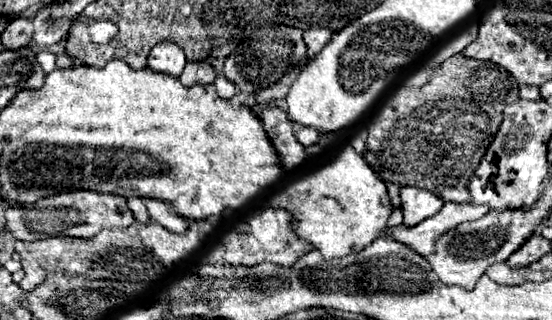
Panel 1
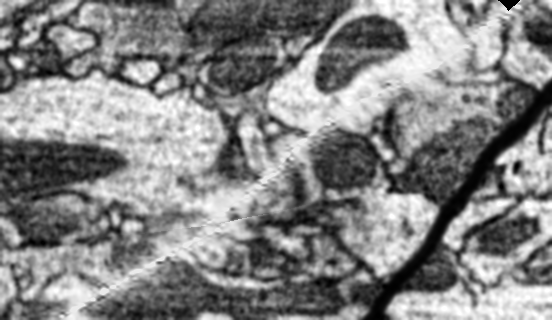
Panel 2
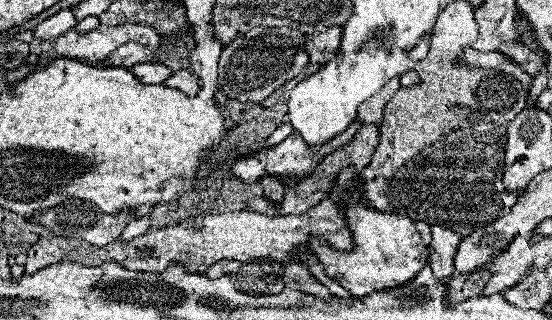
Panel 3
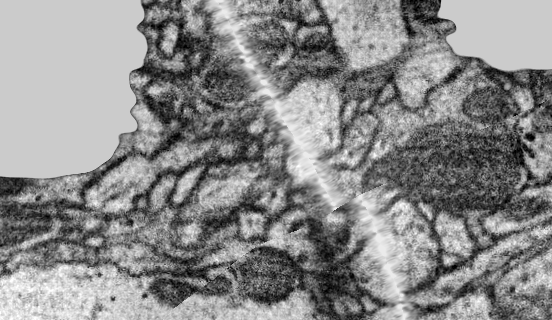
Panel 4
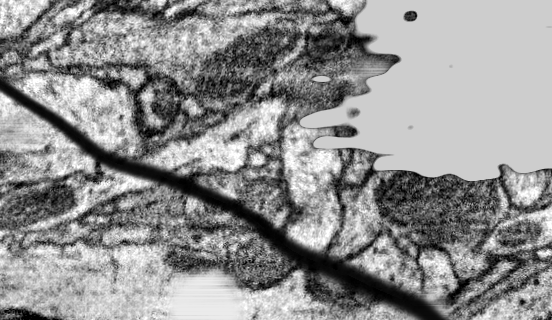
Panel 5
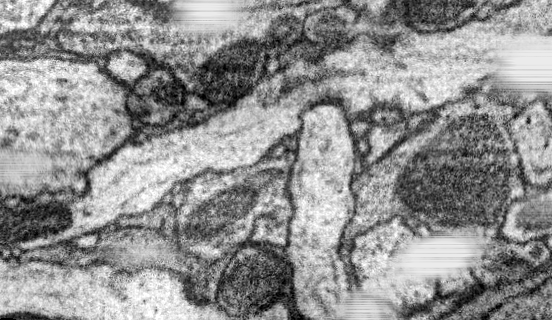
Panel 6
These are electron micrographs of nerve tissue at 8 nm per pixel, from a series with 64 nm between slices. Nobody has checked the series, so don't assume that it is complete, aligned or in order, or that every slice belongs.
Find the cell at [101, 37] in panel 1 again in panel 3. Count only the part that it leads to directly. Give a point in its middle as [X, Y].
[94, 47]

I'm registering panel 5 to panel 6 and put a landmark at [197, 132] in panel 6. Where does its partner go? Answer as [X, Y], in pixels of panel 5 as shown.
[188, 143]

